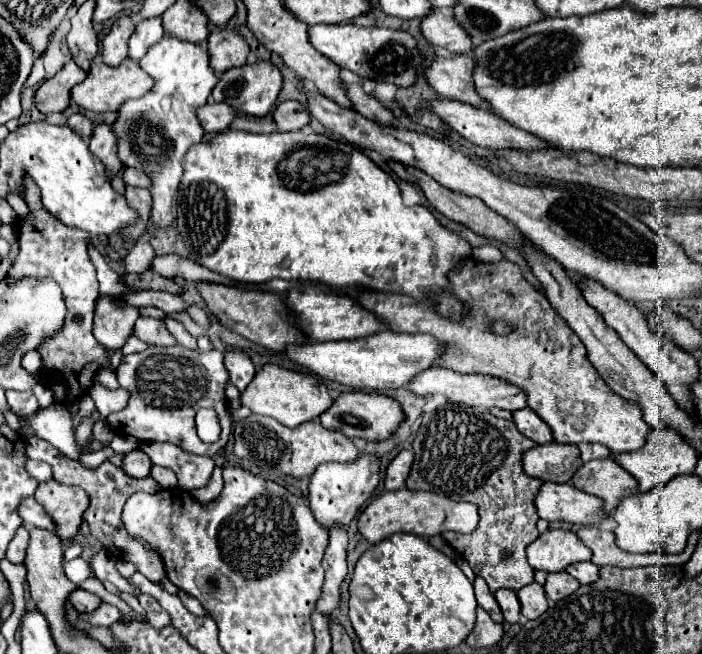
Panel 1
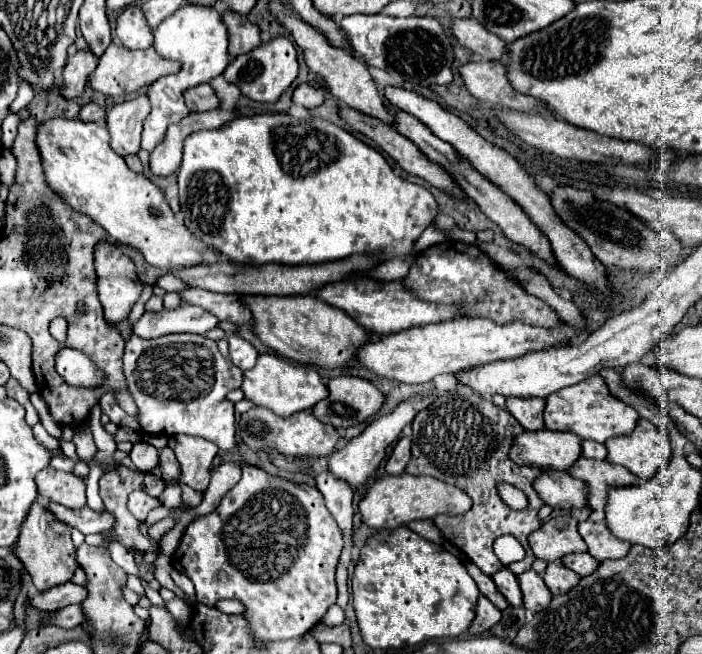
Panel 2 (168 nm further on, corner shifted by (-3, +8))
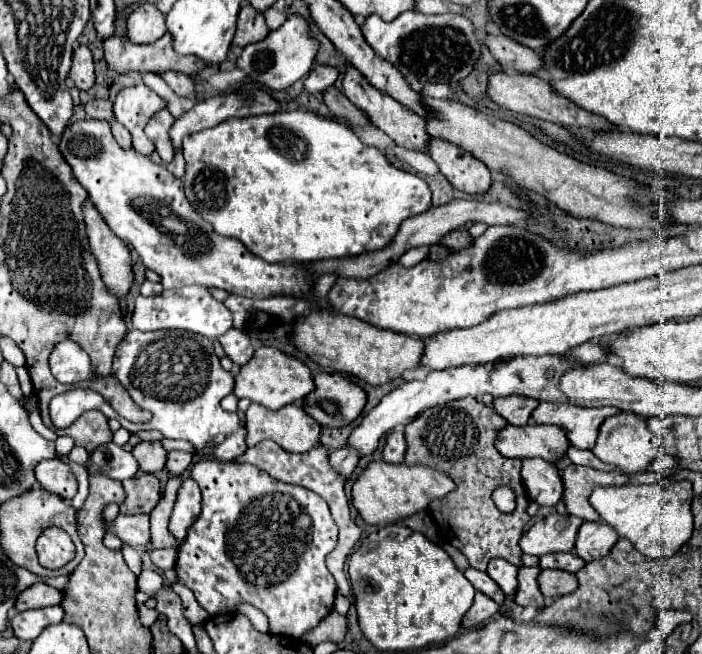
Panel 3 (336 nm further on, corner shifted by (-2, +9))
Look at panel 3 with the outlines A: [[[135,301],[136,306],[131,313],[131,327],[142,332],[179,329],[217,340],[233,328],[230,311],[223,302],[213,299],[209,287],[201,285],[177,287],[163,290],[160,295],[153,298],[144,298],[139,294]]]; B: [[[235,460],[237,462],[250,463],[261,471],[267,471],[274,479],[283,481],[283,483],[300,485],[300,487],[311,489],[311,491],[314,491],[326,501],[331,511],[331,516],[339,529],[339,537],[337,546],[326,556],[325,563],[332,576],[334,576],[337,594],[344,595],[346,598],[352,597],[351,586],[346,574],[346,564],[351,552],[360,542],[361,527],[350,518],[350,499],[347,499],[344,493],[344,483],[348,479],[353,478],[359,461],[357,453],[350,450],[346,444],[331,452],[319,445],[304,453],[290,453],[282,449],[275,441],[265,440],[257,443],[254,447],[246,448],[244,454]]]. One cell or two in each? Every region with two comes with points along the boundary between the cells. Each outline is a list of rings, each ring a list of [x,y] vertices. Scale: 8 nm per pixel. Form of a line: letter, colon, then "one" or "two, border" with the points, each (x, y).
A: one
B: two, border (329, 452), (328, 462), (330, 467), (345, 480)

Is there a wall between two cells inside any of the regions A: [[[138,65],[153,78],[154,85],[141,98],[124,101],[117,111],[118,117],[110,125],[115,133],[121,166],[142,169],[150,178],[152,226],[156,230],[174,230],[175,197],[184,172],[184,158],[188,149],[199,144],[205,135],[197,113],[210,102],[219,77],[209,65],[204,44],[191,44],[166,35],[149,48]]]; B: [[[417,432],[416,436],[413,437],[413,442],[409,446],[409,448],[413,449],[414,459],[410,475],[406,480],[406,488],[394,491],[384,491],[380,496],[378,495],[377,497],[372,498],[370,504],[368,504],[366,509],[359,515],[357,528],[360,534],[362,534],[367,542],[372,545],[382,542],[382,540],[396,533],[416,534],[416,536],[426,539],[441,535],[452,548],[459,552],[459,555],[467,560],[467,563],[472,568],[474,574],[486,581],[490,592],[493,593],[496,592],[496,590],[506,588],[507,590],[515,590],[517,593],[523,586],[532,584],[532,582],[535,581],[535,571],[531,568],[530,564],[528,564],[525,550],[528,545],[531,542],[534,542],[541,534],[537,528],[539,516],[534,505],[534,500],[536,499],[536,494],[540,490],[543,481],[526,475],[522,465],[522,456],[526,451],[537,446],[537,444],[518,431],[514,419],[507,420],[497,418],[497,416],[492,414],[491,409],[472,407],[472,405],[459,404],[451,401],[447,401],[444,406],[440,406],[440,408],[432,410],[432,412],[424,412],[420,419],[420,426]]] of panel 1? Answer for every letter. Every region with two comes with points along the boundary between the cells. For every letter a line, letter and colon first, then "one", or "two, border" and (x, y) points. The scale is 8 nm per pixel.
A: one
B: two, border (406, 488), (470, 501), (476, 507), (478, 523), (470, 533), (449, 530), (441, 535)

